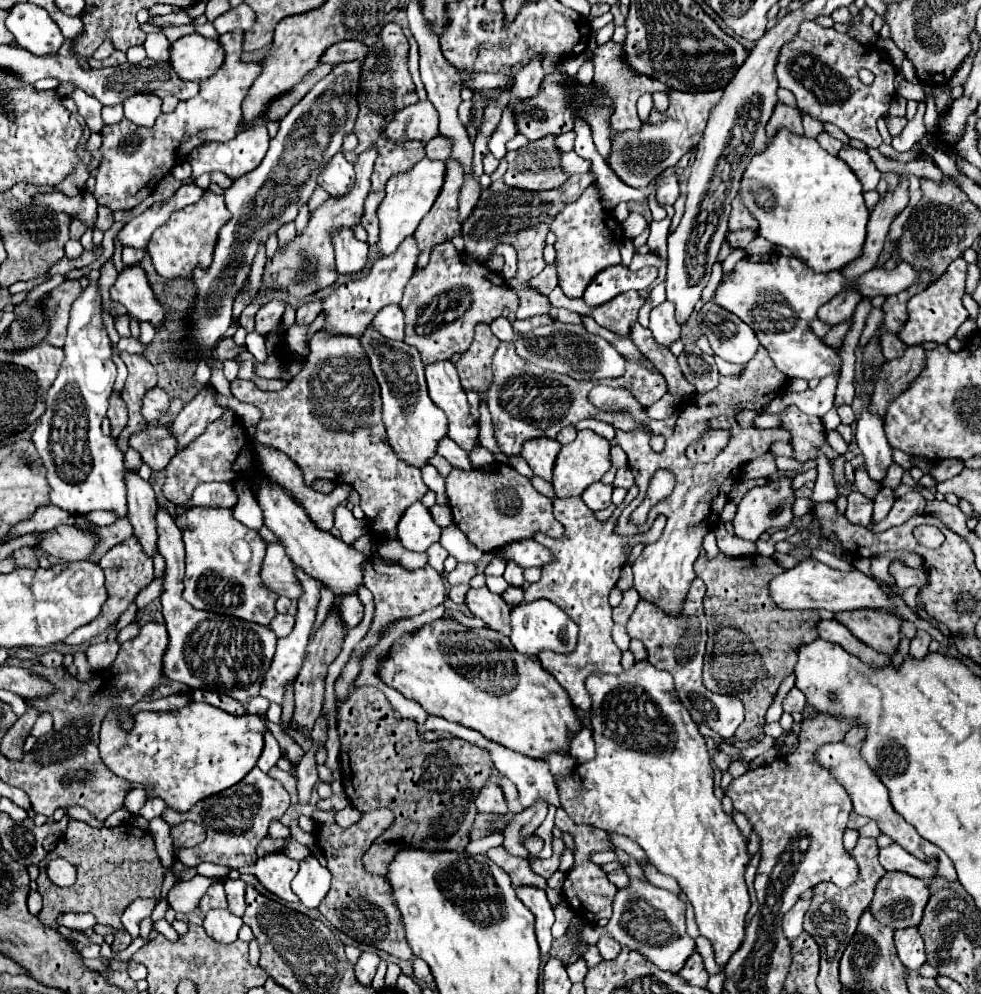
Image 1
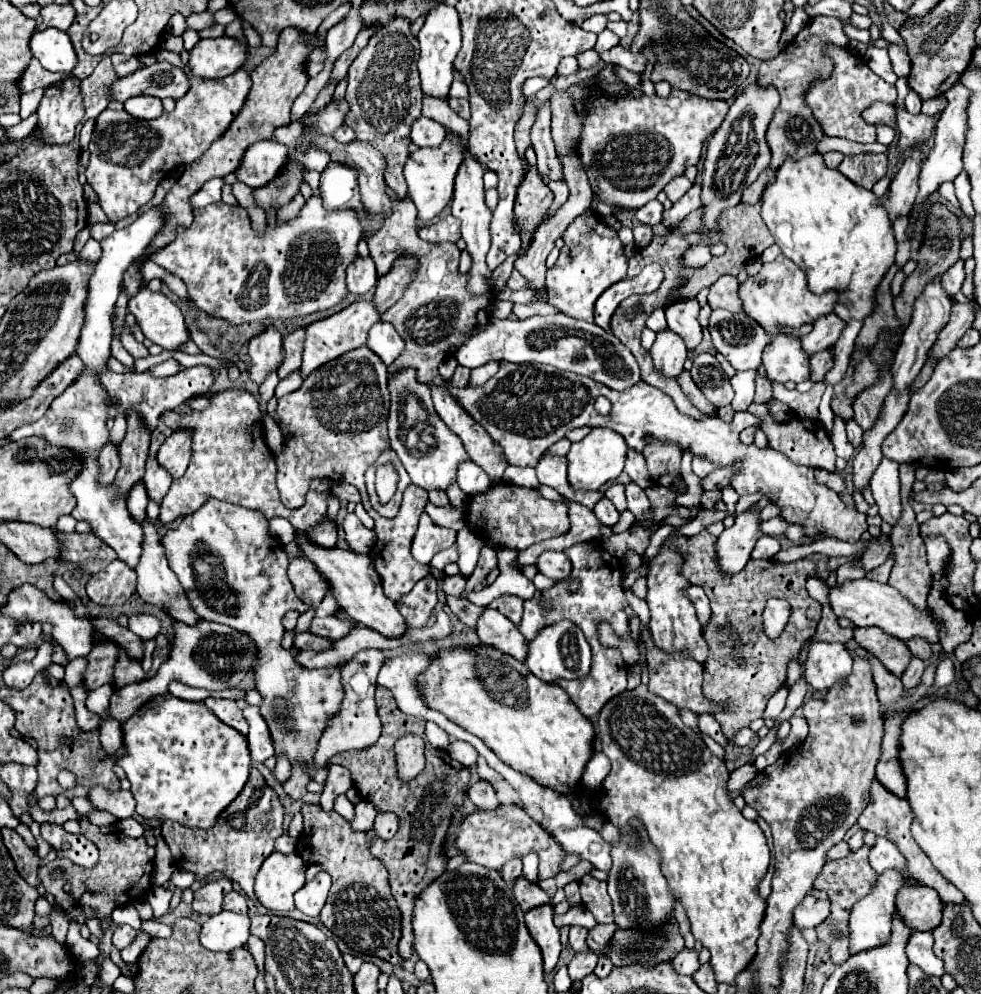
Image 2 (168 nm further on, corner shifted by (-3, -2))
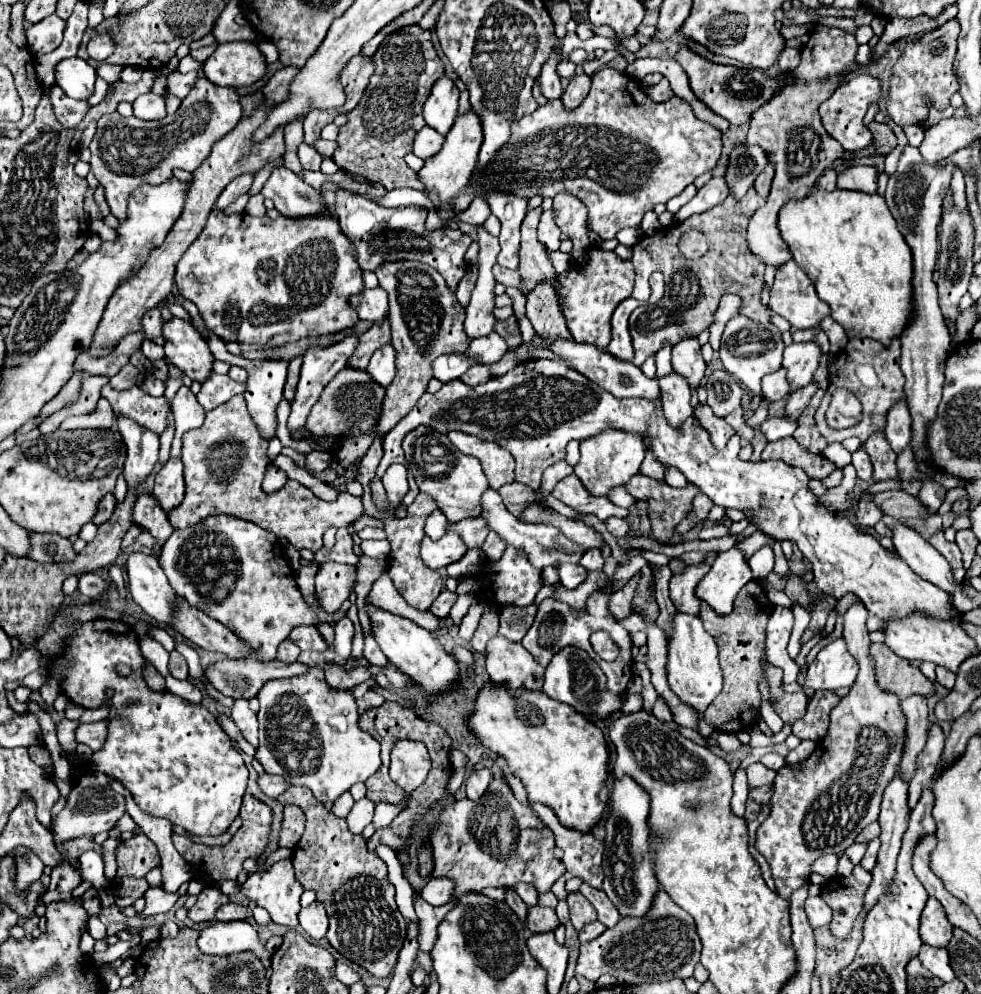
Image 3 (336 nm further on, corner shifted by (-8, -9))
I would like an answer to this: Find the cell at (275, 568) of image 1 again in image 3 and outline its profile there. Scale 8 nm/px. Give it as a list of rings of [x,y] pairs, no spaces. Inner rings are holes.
[[[325,562],[315,576],[319,604],[325,612],[337,612],[357,584],[357,570],[349,564]]]

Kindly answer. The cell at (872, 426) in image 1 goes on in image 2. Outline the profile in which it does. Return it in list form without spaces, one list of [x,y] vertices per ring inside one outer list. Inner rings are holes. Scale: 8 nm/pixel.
[[[882,457],[882,463],[876,467],[874,475],[870,477],[870,489],[880,509],[880,517],[892,525],[900,519],[900,511],[902,511],[898,467],[900,463]]]

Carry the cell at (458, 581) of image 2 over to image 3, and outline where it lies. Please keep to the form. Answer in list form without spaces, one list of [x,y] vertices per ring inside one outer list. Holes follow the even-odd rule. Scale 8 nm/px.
[[[443,590],[443,592],[435,598],[435,602],[431,604],[429,610],[431,610],[439,620],[445,620],[445,618],[449,616],[449,610],[451,610],[451,606],[455,604],[455,600],[457,600],[457,594],[455,594],[455,592]]]

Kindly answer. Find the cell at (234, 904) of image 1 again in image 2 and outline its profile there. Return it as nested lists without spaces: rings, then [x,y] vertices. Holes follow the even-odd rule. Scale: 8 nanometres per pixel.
[[[230,891],[224,897],[224,909],[240,913],[240,915],[246,915],[248,913],[248,899],[246,899],[246,895],[238,893],[238,891]]]

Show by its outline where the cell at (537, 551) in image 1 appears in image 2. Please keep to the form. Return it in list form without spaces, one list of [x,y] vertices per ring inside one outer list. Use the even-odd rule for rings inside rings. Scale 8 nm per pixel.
[[[544,551],[538,557],[536,567],[538,567],[538,571],[542,575],[546,575],[546,577],[550,577],[554,581],[560,581],[566,575],[570,575],[570,569],[572,569],[568,557],[564,553],[560,553],[560,551]]]

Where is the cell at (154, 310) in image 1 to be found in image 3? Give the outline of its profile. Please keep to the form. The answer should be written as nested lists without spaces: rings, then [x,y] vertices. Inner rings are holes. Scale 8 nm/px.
[[[173,318],[163,324],[165,354],[171,364],[181,368],[191,380],[203,384],[213,372],[213,354],[203,336],[185,320]]]

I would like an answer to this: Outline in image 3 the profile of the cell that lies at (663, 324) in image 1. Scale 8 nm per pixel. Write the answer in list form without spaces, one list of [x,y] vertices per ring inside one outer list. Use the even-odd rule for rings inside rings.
[[[673,372],[661,378],[659,384],[661,384],[663,416],[667,418],[667,422],[671,422],[671,426],[681,426],[693,414],[693,408],[689,404],[691,392],[687,380]]]

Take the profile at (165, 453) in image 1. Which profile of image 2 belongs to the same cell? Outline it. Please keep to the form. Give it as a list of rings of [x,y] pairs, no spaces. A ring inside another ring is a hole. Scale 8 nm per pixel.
[[[148,457],[148,461],[146,461],[146,475],[144,475],[144,485],[146,485],[148,497],[154,499],[156,503],[160,503],[162,497],[168,493],[170,483],[172,483],[170,473],[162,471],[162,467],[158,467],[154,457]]]

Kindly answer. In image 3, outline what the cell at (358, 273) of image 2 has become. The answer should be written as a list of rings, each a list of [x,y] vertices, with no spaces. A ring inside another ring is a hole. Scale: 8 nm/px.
[[[365,288],[361,294],[351,298],[351,306],[357,310],[361,320],[367,320],[371,324],[381,324],[389,314],[387,292],[383,288]]]

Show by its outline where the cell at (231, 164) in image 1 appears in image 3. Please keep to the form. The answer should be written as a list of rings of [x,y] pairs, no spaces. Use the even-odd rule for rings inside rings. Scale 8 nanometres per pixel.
[[[281,166],[275,168],[271,178],[265,182],[261,194],[273,200],[275,208],[285,218],[309,218],[315,214],[329,214],[335,216],[325,200],[323,192],[305,184],[295,172]]]

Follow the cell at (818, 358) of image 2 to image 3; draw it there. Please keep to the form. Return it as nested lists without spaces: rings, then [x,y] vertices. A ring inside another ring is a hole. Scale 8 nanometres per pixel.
[[[809,384],[809,386],[793,392],[793,394],[787,398],[787,404],[785,404],[785,412],[783,412],[783,414],[787,414],[787,418],[795,418],[795,420],[797,420],[797,418],[801,416],[803,408],[809,404],[811,396],[815,394],[815,390],[817,390],[817,386],[815,386],[815,384]]]

